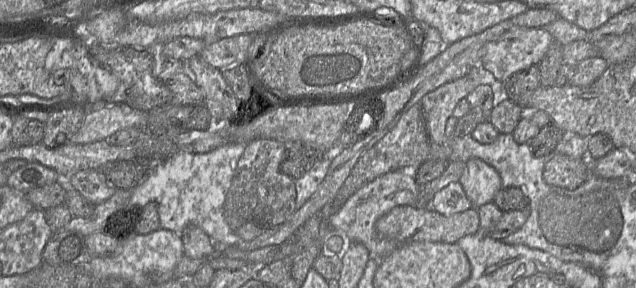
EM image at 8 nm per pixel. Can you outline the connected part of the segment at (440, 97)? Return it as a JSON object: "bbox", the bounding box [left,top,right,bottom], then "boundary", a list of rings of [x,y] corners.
{"bbox":[420,66,496,144],"boundary":[[[481,66],[467,76],[449,81],[427,93],[420,102],[430,140],[436,144],[447,142],[446,124],[458,102],[479,85],[496,82]]]}

